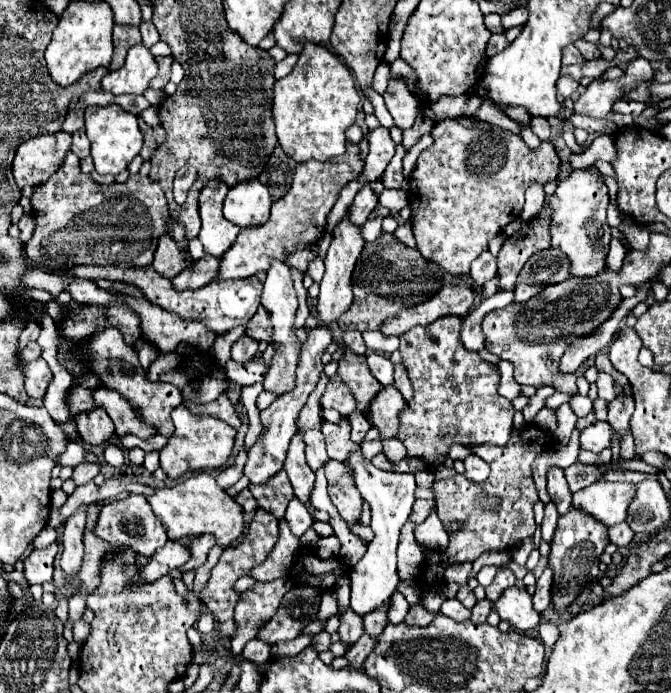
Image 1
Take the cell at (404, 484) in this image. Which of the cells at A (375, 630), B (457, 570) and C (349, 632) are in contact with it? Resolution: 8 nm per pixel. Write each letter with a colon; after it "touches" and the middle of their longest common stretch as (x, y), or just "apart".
A: touches (374, 610)
B: apart
C: touches (355, 613)

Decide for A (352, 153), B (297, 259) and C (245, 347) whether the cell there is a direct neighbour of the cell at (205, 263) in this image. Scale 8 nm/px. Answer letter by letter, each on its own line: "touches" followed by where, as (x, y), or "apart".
A: touches (217, 269)
B: apart
C: apart

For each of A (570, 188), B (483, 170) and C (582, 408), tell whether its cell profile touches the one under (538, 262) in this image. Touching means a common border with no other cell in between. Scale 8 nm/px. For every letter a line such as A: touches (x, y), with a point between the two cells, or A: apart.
A: touches (566, 257)
B: apart
C: apart

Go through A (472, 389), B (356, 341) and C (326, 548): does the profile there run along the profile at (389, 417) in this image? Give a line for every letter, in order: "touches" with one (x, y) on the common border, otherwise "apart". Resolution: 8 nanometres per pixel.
A: touches (399, 420)
B: apart
C: apart

